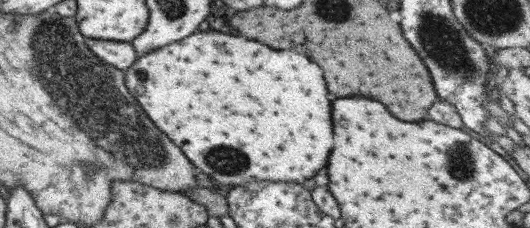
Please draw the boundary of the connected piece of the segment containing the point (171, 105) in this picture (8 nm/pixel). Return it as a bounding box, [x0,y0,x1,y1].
[124,32,331,187]

